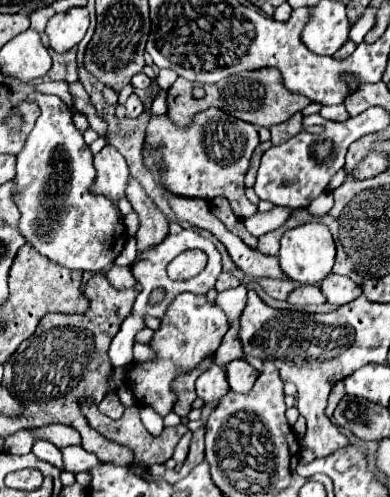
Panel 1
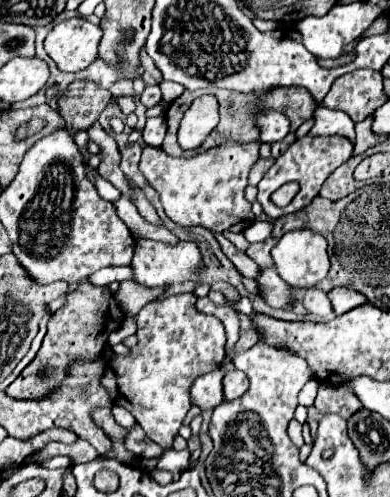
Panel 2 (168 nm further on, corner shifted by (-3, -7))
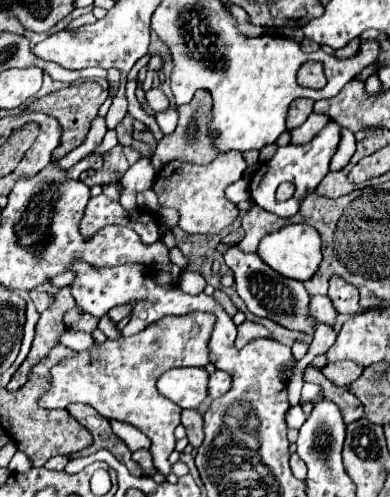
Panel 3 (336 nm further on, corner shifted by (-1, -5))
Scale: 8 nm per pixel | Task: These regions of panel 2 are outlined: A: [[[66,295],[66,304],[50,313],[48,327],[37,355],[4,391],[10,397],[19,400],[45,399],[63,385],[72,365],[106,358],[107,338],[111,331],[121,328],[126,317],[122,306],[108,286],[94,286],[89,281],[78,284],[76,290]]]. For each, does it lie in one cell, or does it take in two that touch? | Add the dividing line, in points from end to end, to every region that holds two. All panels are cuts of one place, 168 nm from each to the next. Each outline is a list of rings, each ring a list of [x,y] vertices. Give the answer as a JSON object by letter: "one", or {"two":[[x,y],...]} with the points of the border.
{"A":"one"}

